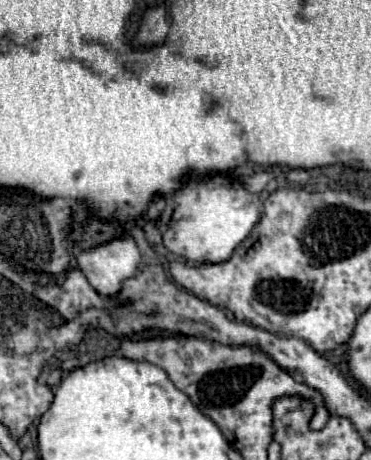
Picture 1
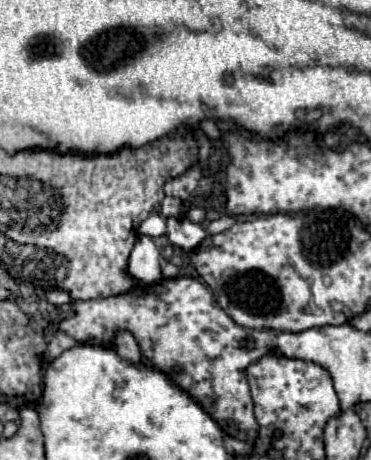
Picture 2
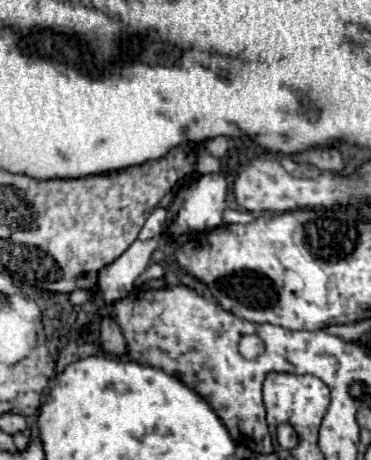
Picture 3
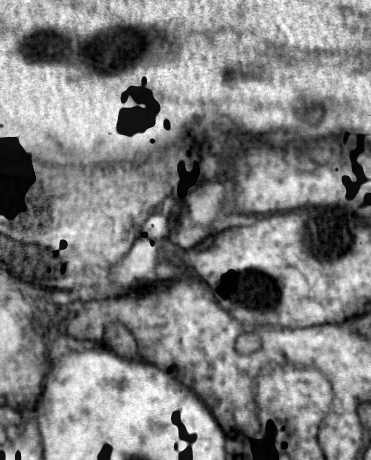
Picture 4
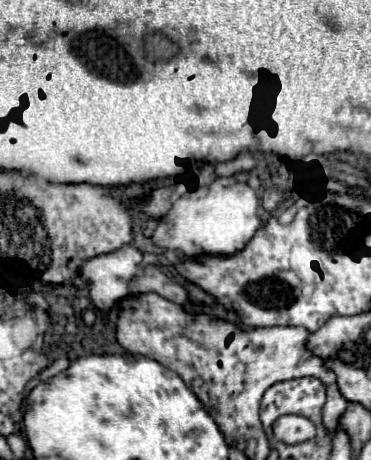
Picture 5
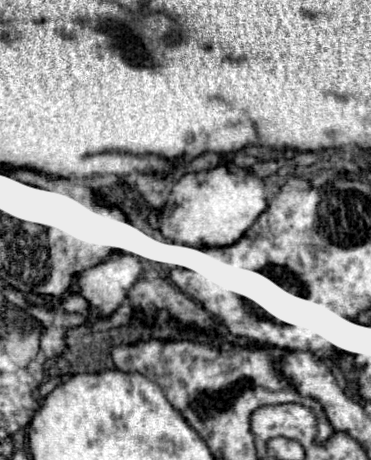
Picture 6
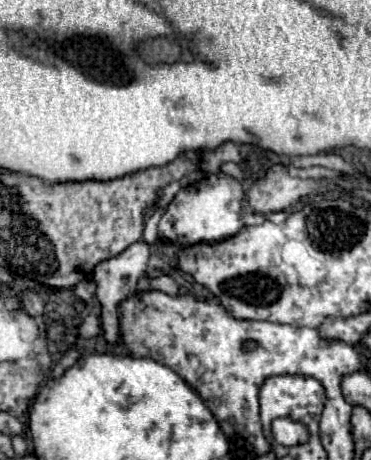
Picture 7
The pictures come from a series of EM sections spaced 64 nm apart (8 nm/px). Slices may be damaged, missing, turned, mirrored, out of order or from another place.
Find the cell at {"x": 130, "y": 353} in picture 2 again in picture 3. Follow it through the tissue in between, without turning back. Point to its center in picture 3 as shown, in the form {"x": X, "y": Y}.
{"x": 112, "y": 340}

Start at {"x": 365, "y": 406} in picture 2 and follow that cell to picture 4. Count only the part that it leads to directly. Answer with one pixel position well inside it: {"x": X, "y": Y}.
{"x": 370, "y": 421}

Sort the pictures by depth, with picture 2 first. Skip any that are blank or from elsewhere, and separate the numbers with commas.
2, 4, 3, 7, 5, 6, 1

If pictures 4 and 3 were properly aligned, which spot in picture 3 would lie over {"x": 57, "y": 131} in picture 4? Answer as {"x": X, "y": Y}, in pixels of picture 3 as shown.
{"x": 53, "y": 134}

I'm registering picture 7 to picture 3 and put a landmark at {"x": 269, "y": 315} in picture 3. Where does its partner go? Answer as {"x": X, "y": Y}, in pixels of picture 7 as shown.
{"x": 268, "y": 313}

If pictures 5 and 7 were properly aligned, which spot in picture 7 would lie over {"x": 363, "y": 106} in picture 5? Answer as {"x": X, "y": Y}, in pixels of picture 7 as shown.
{"x": 361, "y": 108}

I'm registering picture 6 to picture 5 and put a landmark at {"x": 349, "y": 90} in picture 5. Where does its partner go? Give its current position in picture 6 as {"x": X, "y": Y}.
{"x": 348, "y": 86}

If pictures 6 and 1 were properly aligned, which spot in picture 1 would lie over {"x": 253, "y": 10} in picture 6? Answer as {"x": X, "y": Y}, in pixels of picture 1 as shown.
{"x": 251, "y": 19}

